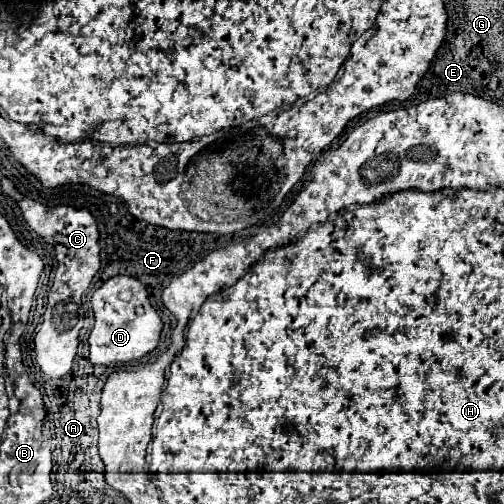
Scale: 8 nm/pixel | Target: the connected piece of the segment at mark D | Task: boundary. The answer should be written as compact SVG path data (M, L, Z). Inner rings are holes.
M115 275L107 279L93 293L91 305L95 325L89 335L89 361L93 365L109 365L139 359L157 347L163 323L157 311L151 307L149 293L139 279L127 275Z

